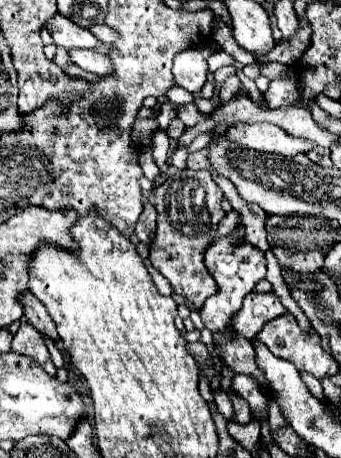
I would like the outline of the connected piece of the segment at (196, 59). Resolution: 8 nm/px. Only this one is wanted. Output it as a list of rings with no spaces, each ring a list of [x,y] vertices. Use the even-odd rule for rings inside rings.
[[[192,47],[192,49],[178,53],[178,57],[174,59],[174,69],[172,69],[176,83],[190,93],[200,91],[202,85],[206,83],[206,71],[208,71],[206,59],[216,51],[220,49]]]

